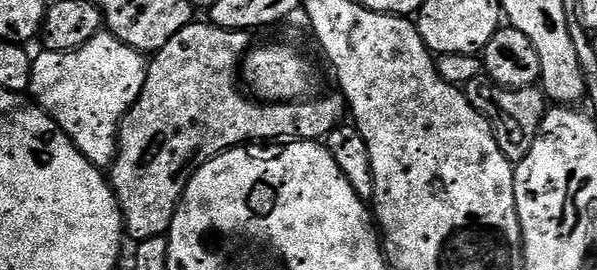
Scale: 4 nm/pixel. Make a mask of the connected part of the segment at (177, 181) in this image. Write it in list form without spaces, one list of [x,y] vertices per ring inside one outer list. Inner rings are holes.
[[[192,22],[185,26],[185,30],[177,30],[177,34],[173,34],[173,38],[169,38],[169,42],[165,42],[165,46],[161,46],[161,50],[150,57],[139,101],[119,123],[119,153],[109,169],[111,189],[115,191],[123,215],[126,235],[130,239],[132,236],[132,241],[148,240],[170,233],[175,211],[191,175],[215,156],[230,148],[251,146],[254,140],[319,142],[344,123],[345,101],[339,94],[316,95],[314,98],[290,102],[260,102],[248,95],[241,83],[241,58],[252,47],[251,38],[251,32],[225,30],[210,22]]]

